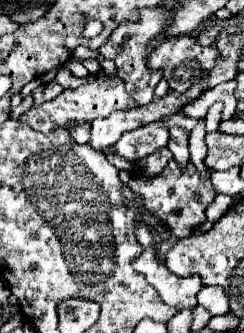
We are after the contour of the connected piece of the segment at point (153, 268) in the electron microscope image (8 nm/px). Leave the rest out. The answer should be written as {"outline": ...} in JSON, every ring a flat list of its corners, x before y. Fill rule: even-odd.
{"outline":[[137,220,137,230,135,230,137,240,143,246,141,256,133,262,133,268,141,272,151,286,159,292,161,300,181,312,183,308,191,308,197,304,197,292,203,288,203,282,197,274,181,278,173,274,163,262,157,258,157,248,161,246,161,238,153,234,151,228,145,226,145,222]]}

